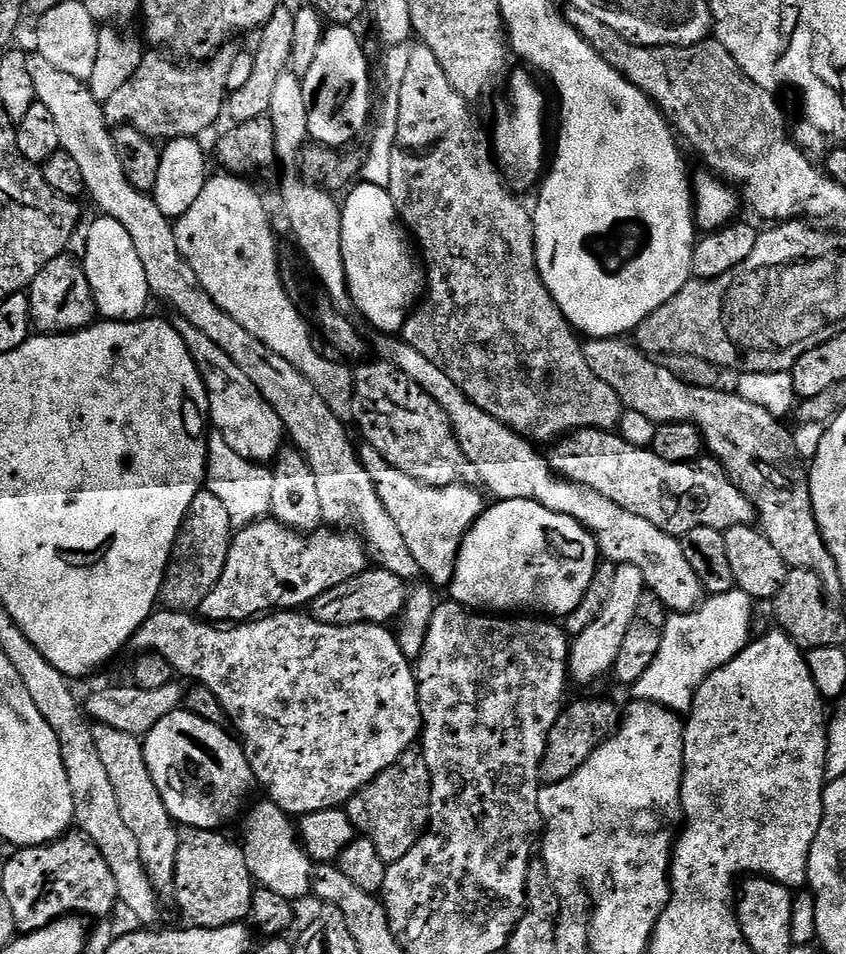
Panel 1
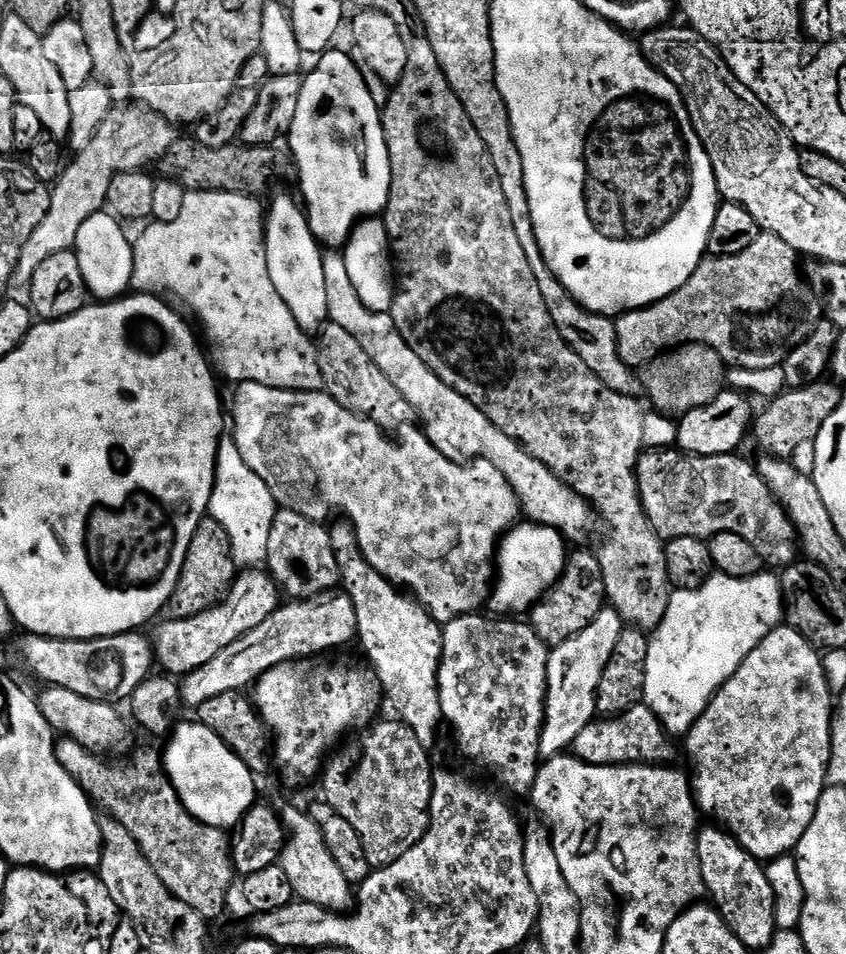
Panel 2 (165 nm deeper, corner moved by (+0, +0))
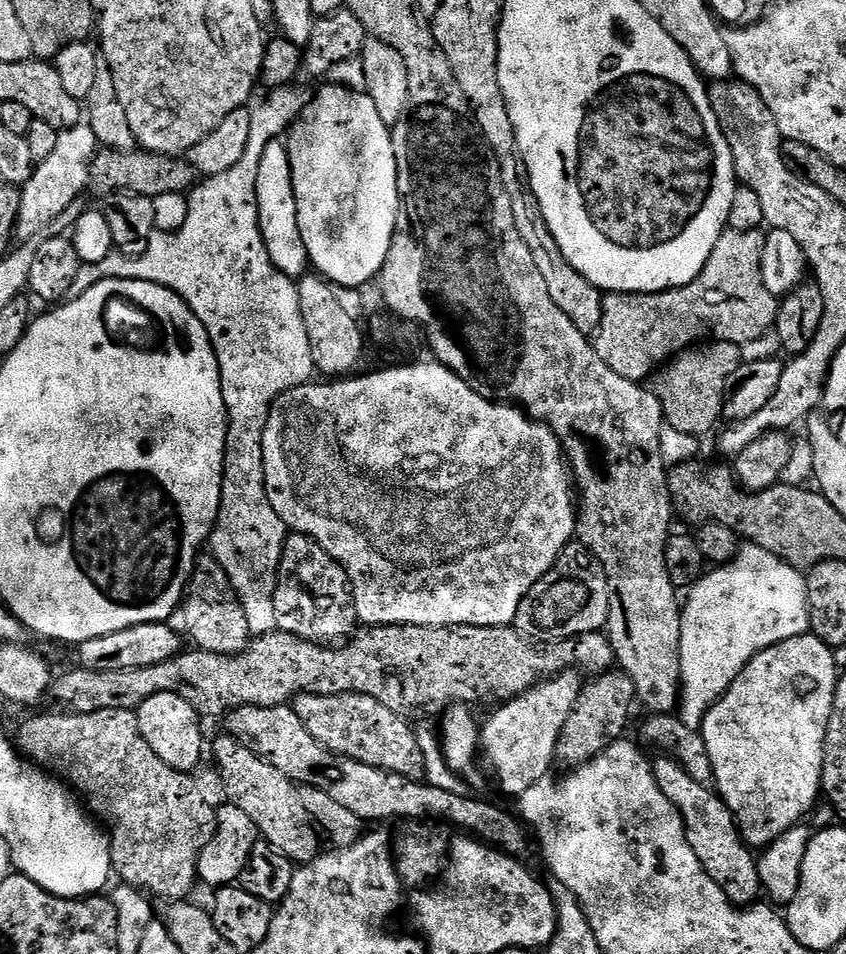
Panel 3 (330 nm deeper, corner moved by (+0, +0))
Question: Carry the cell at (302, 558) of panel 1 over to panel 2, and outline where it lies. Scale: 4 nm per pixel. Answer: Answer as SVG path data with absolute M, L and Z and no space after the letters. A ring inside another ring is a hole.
M256 566L249 567L237 575L232 582L232 589L210 610L202 610L202 614L194 614L181 620L168 618L165 619L165 624L155 625L156 633L151 633L150 636L155 663L159 667L161 664L164 667L161 669L173 678L189 676L194 670L198 670L198 666L206 666L210 658L217 656L218 650L226 650L230 642L238 642L242 634L266 622L266 618L270 618L270 614L274 614L281 603L282 593L276 587L276 581L267 571Z

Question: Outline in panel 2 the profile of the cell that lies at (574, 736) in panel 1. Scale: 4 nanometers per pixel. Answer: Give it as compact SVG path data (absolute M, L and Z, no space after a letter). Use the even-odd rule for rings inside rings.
M641 702L630 706L625 712L593 718L584 730L574 738L570 752L576 759L594 766L617 764L654 764L672 762L676 756L673 737L665 732L662 722L647 704Z

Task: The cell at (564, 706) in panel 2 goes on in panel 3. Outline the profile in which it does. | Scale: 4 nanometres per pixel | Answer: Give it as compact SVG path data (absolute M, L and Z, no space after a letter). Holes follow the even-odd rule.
M579 671L560 672L535 684L528 692L507 701L482 724L482 756L492 763L496 780L508 796L522 798L530 786L545 779L557 759L556 747L566 722L580 696L582 676Z

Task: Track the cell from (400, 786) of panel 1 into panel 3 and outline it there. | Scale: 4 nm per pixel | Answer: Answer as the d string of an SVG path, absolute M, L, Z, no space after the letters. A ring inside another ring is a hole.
M306 694L297 696L294 707L306 730L336 755L348 756L366 766L378 767L396 775L419 777L424 756L420 753L420 740L411 723L394 714L382 702L366 694Z

